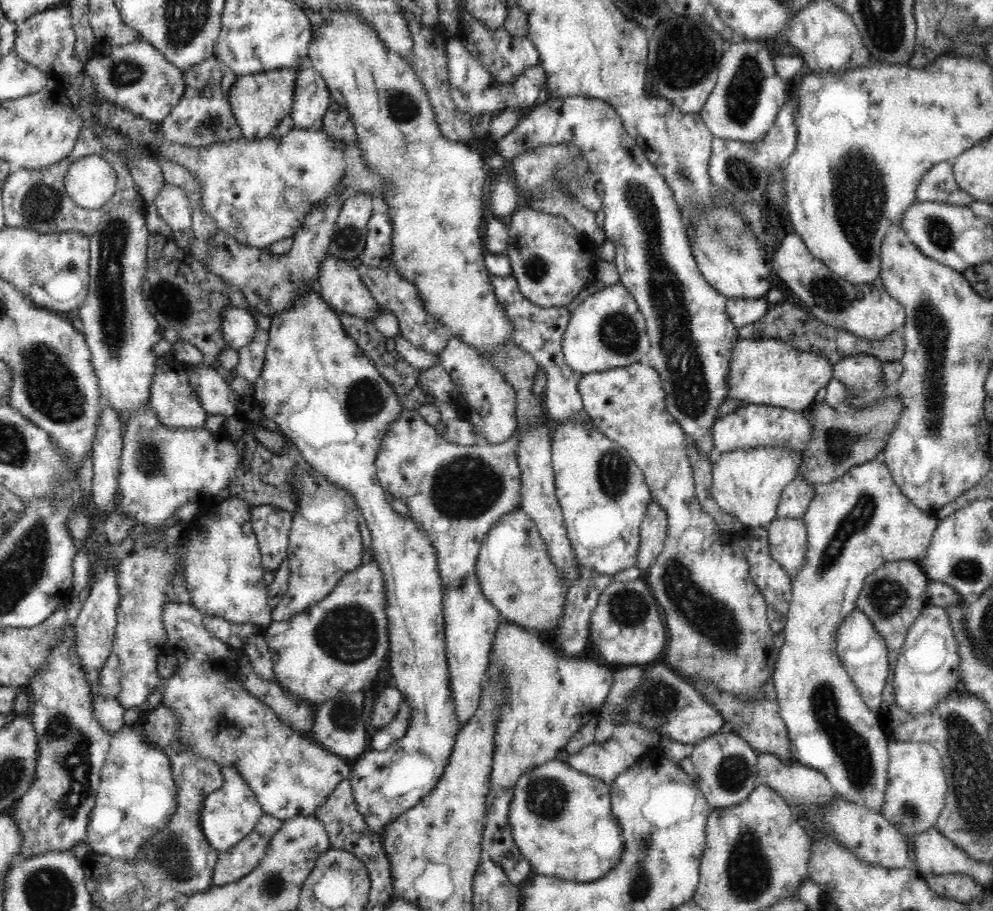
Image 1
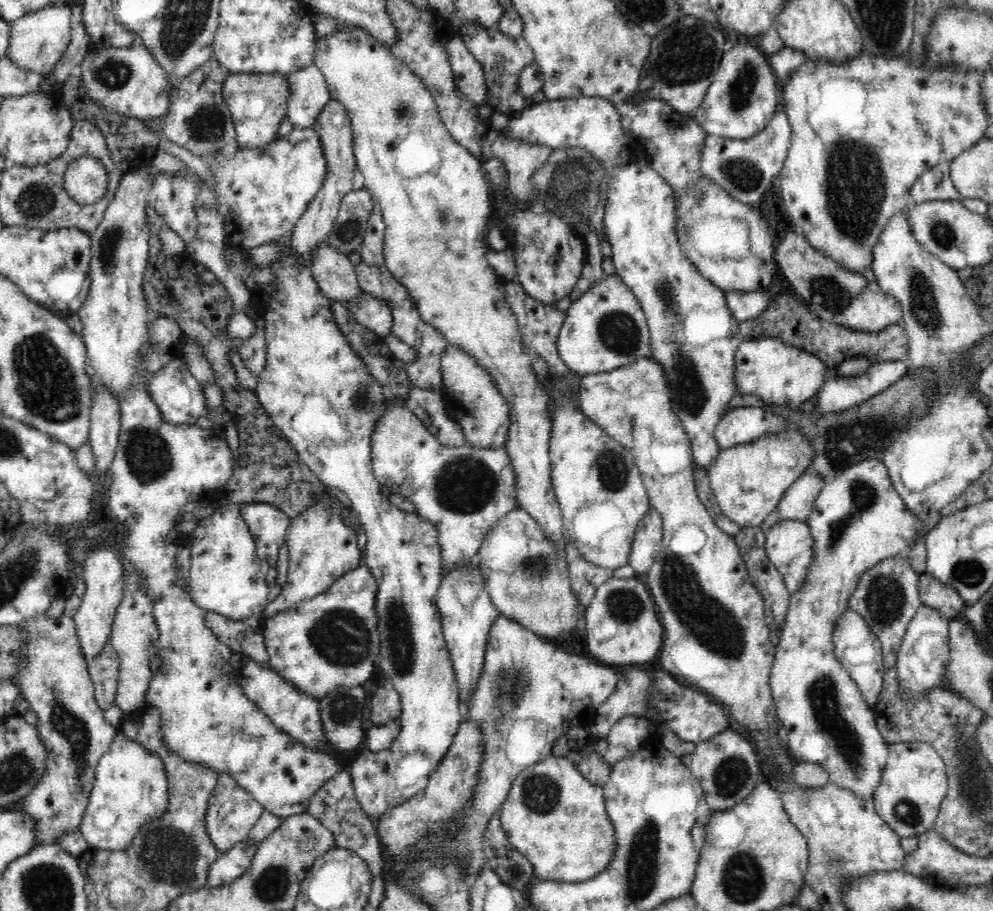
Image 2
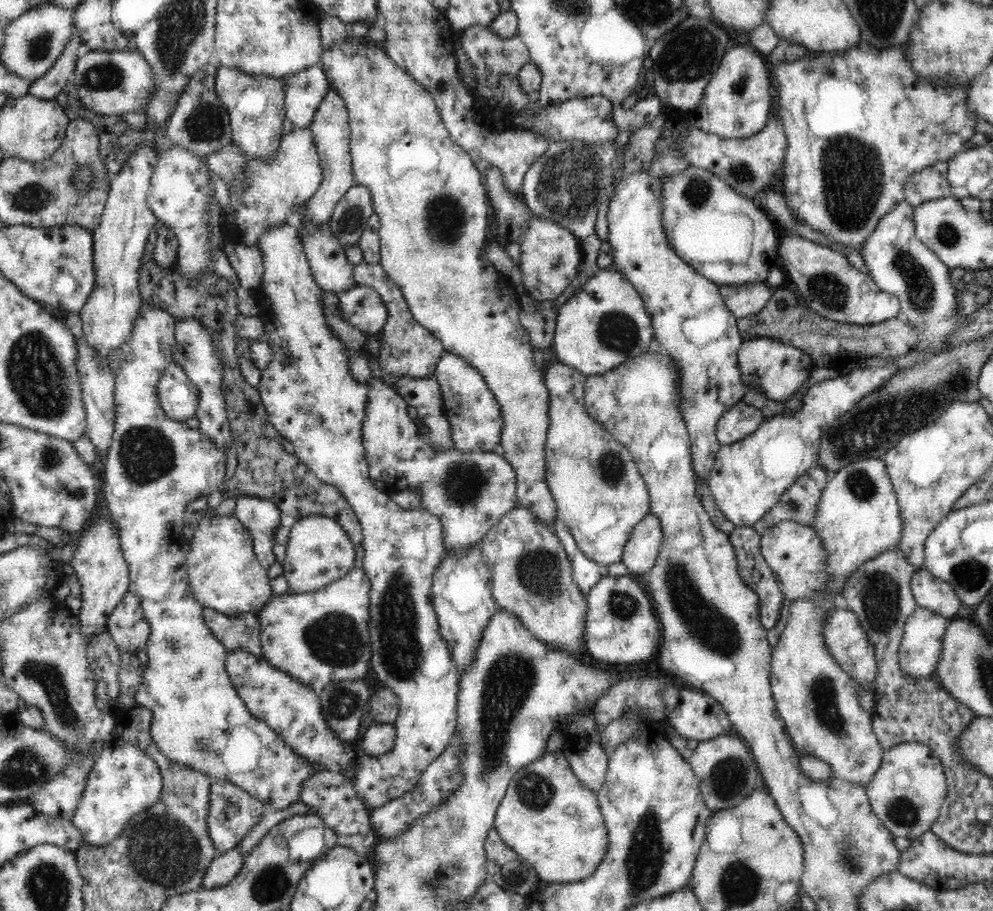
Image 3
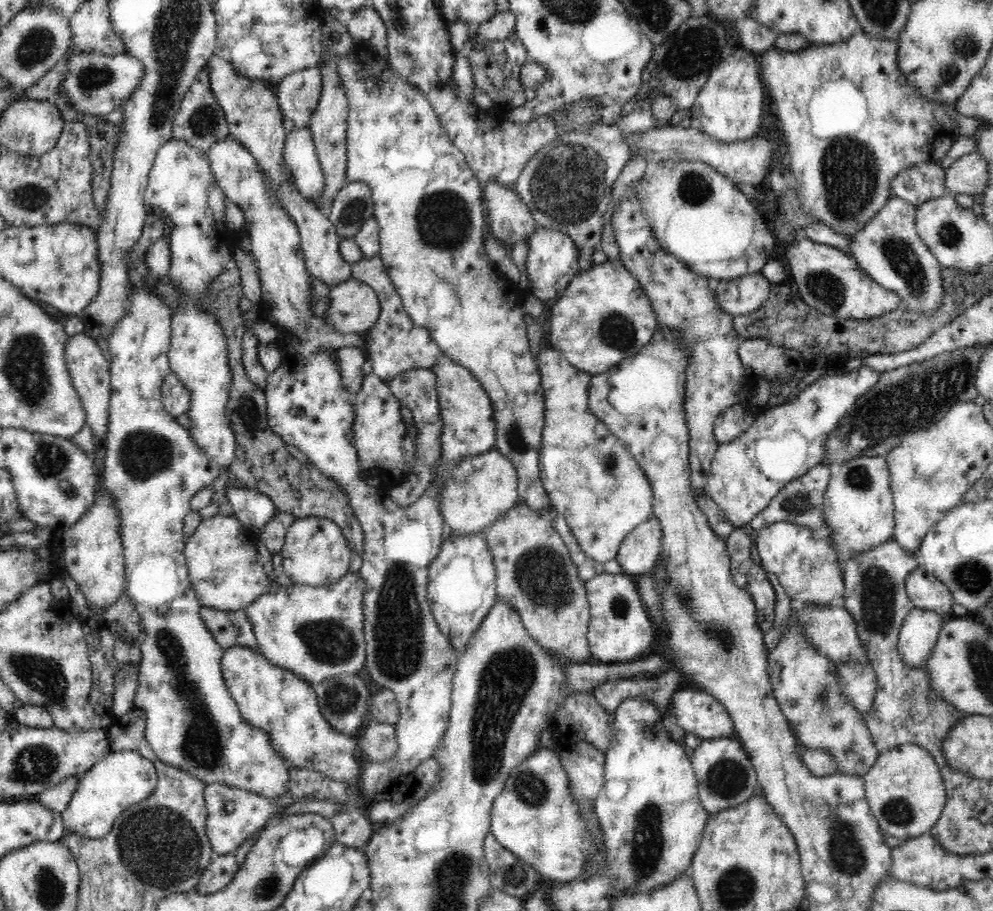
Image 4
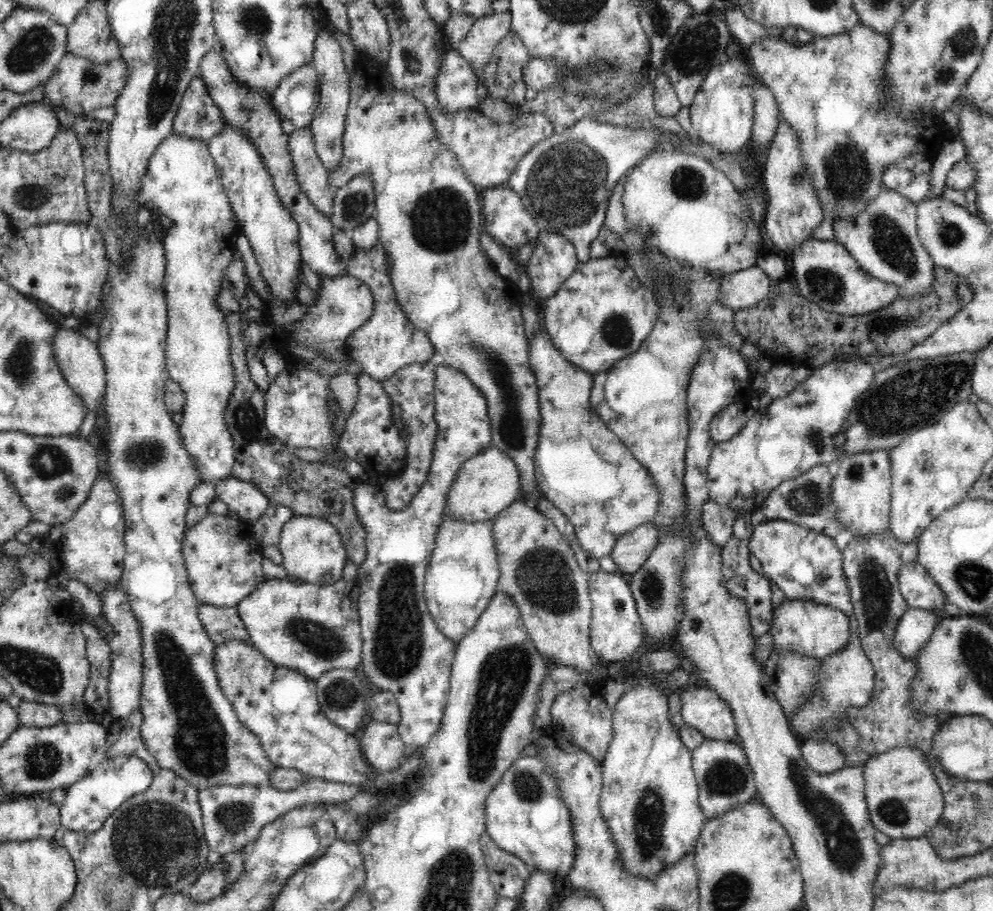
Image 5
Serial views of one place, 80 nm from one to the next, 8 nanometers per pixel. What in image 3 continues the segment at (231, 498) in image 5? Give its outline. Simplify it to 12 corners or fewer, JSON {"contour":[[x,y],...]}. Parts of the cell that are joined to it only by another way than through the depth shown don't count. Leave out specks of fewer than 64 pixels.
{"contour":[[236,497],[234,515],[250,531],[265,571],[277,561],[281,513],[270,499]]}

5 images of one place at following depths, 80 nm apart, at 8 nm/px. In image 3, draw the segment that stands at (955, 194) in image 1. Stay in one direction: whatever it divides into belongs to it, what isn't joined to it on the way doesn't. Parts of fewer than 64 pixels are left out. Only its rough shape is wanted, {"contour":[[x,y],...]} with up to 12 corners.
{"contour":[[948,161],[915,172],[903,184],[917,207],[952,195]]}

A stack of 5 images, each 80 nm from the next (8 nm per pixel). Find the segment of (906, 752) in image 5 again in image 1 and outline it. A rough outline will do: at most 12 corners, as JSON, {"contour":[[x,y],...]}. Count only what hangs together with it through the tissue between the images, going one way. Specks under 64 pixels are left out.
{"contour":[[890,741],[880,811],[904,835],[936,824],[943,759],[926,742]]}

